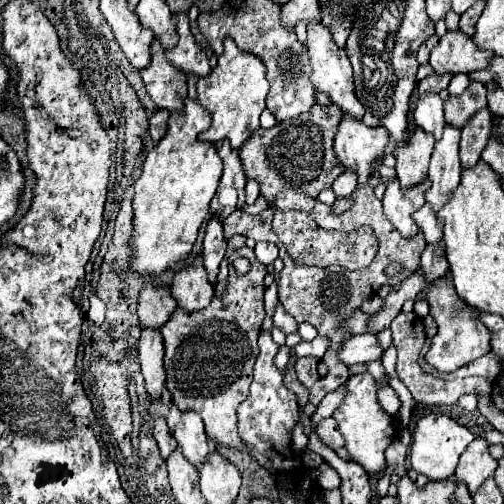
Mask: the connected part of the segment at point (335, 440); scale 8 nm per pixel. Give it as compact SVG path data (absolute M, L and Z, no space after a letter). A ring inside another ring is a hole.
M326 418L318 424L316 428L318 436L332 448L332 450L338 450L338 448L344 448L344 440L342 440L342 434L338 432L338 424L334 418Z

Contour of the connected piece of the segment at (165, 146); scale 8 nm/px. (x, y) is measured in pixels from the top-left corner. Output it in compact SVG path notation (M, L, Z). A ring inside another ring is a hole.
M182 98L184 110L172 112L166 136L146 156L144 172L136 180L134 196L134 234L132 270L144 274L162 274L170 264L184 260L196 242L200 224L210 213L210 200L216 194L222 176L222 158L214 144L200 140L200 132L210 126L210 112L198 104L198 98Z

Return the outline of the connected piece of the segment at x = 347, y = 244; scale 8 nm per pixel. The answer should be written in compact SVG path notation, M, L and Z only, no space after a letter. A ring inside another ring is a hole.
M276 210L272 228L274 228L274 234L284 242L290 258L298 264L308 264L308 266L318 266L318 268L340 264L348 270L358 270L362 266L368 266L374 260L376 250L378 250L378 242L374 234L370 232L370 228L366 228L366 234L318 230L316 222L306 212Z

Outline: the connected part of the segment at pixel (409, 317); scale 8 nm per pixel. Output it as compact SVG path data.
M400 312L392 324L390 324L390 330L392 330L392 340L398 348L398 362L396 362L396 370L398 370L398 376L400 380L404 382L404 386L412 392L414 400L420 402L420 404L426 404L426 406L452 406L452 404L458 404L460 396L464 394L488 394L492 390L492 384L486 382L484 378L462 378L462 380L454 380L454 382L442 382L438 380L436 376L432 374L426 374L420 364L418 364L418 354L424 346L424 340L426 340L426 332L424 332L424 322L420 316L416 316L414 312L410 314L404 314Z

